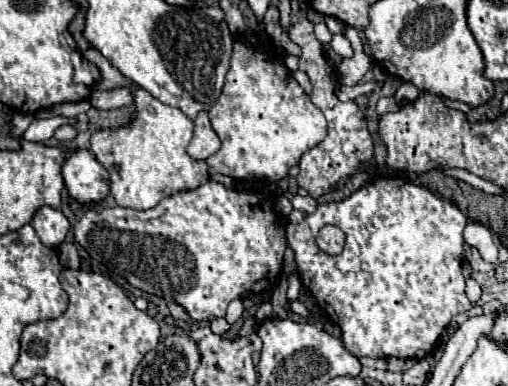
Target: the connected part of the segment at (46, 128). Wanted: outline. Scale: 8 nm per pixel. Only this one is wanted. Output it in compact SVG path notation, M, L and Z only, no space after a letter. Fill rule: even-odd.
M52 116L52 118L46 118L46 120L34 120L34 122L28 126L24 138L30 140L30 142L48 140L48 138L52 138L54 130L56 130L58 126L62 126L62 124L74 124L74 120L68 120L68 118L62 118L62 116Z

